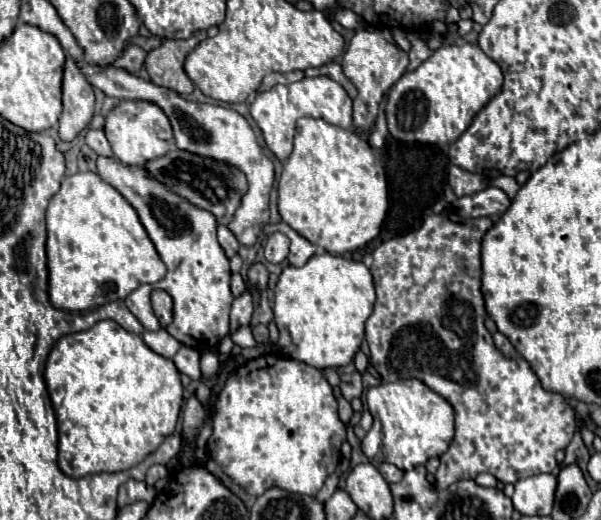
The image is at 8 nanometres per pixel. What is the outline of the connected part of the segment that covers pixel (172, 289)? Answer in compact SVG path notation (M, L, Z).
M97 156L97 174L123 194L123 198L135 208L145 226L149 238L153 240L161 260L167 266L167 274L155 286L143 286L133 290L125 304L139 318L145 330L159 330L161 324L151 308L151 290L161 288L173 298L173 322L165 330L177 338L181 344L195 350L211 350L229 334L229 310L233 294L229 290L231 270L225 250L217 242L217 220L211 212L185 202L179 194L165 190L161 182L149 178L143 166L127 166L115 158Z

